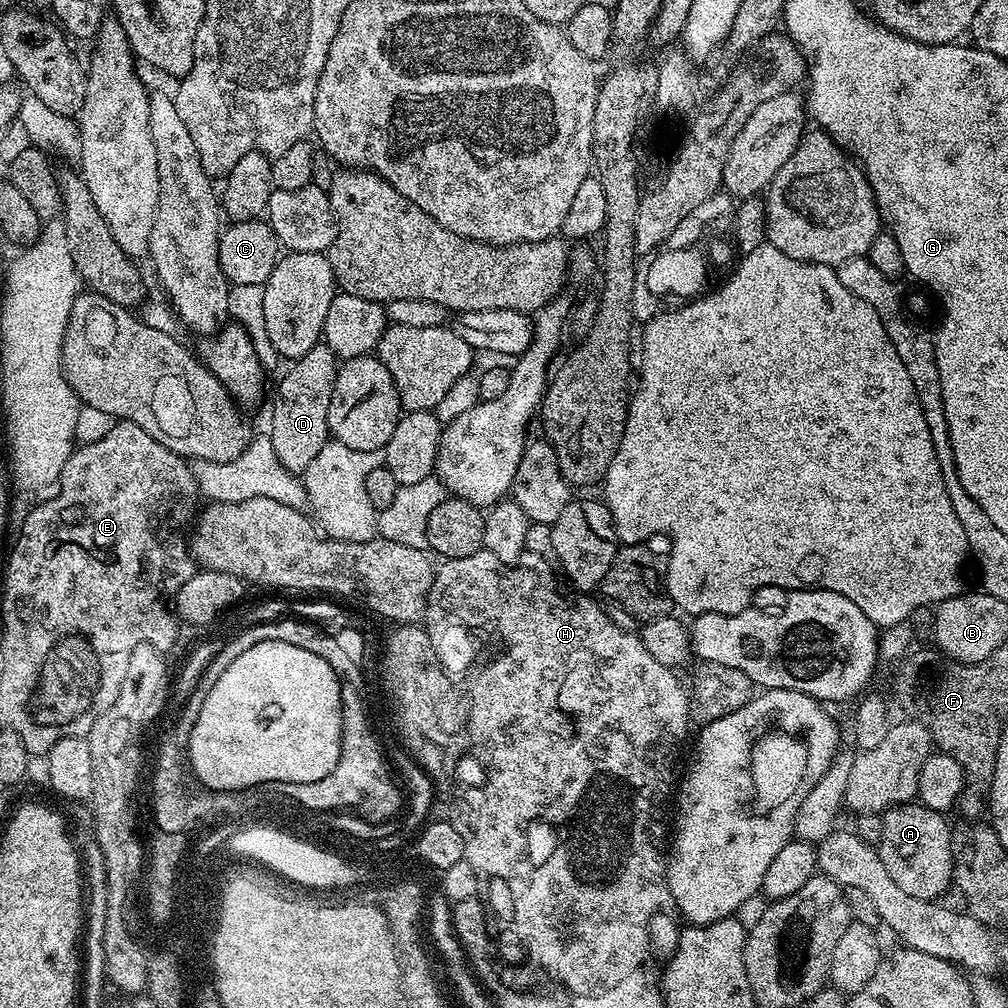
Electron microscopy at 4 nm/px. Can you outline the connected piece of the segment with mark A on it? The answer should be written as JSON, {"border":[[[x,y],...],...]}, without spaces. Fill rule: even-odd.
{"border":[[[919,802],[897,804],[883,813],[884,837],[878,843],[882,866],[890,878],[906,894],[923,900],[941,899],[944,891],[953,887],[954,838],[948,829],[949,817],[935,812]]]}

